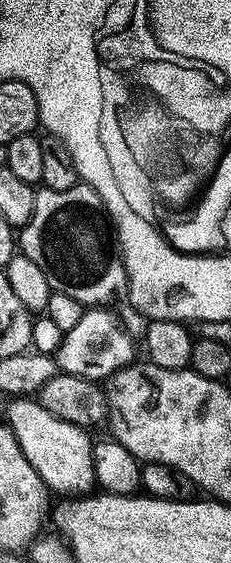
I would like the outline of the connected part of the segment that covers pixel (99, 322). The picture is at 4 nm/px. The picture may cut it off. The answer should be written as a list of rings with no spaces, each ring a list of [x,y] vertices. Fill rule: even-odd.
[[[105,307],[90,308],[73,329],[64,332],[62,343],[55,351],[56,366],[62,372],[87,381],[105,381],[136,360],[135,347],[124,323],[111,312]]]

